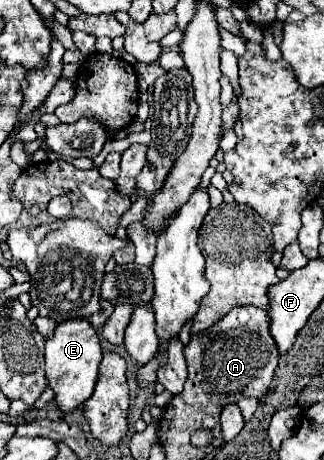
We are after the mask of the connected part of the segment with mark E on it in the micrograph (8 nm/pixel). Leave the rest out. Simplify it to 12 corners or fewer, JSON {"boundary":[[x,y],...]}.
{"boundary":[[64,320],[46,340],[62,412],[92,396],[102,362],[94,326]]}

